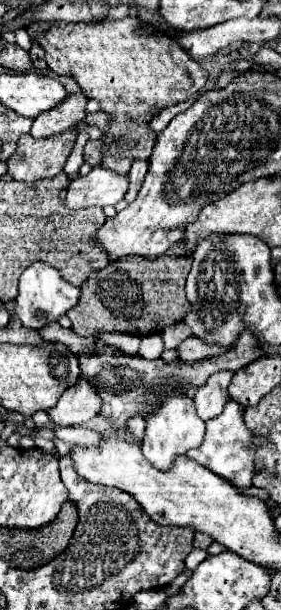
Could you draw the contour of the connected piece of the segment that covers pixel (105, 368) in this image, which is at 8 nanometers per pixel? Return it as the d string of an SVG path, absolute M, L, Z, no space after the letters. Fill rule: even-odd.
M242 333L242 337L238 339L234 349L226 351L220 357L208 357L208 359L200 359L194 363L182 363L182 361L166 363L162 359L148 361L148 359L142 359L140 355L124 353L122 349L102 343L102 341L94 343L94 353L78 355L78 361L80 361L82 377L90 385L94 385L94 391L98 391L98 397L102 399L98 413L102 417L106 417L114 425L114 429L124 429L128 425L130 417L140 415L146 419L152 411L156 411L156 407L164 399L184 395L184 391L202 387L206 383L206 379L216 371L222 371L222 369L238 371L238 369L246 367L250 361L258 359L260 355L264 355L264 351L258 345L258 341L254 339L254 335Z

